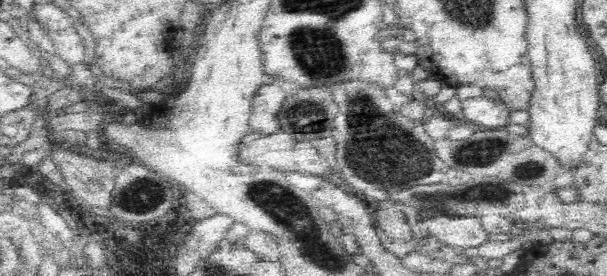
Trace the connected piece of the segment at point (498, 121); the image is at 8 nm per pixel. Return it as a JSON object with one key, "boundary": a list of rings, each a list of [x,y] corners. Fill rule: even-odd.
{"boundary":[[[478,94],[477,97],[461,101],[460,121],[467,122],[476,128],[506,128],[510,123],[512,108],[502,99],[492,99]]]}

